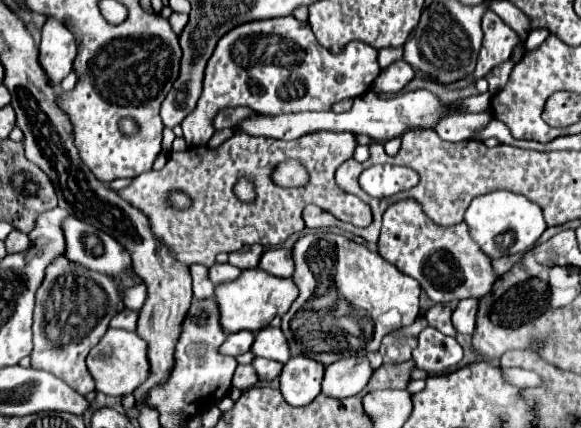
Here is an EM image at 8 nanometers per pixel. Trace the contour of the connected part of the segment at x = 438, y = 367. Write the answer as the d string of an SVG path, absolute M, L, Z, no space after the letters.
M427 327L419 335L419 345L413 349L413 363L417 369L429 375L443 375L457 369L463 357L463 349L455 337L447 337L433 327Z

